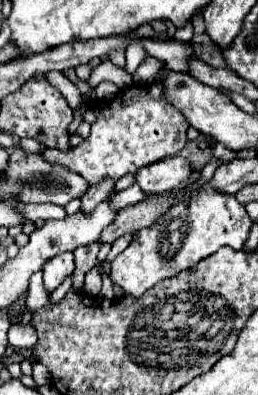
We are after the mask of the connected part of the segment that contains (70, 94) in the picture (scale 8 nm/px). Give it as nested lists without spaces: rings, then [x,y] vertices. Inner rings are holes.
[[[48,72],[46,78],[48,78],[48,80],[62,92],[62,96],[68,100],[69,106],[75,112],[79,107],[82,97],[79,89],[76,88],[76,86],[62,74],[62,72]]]

